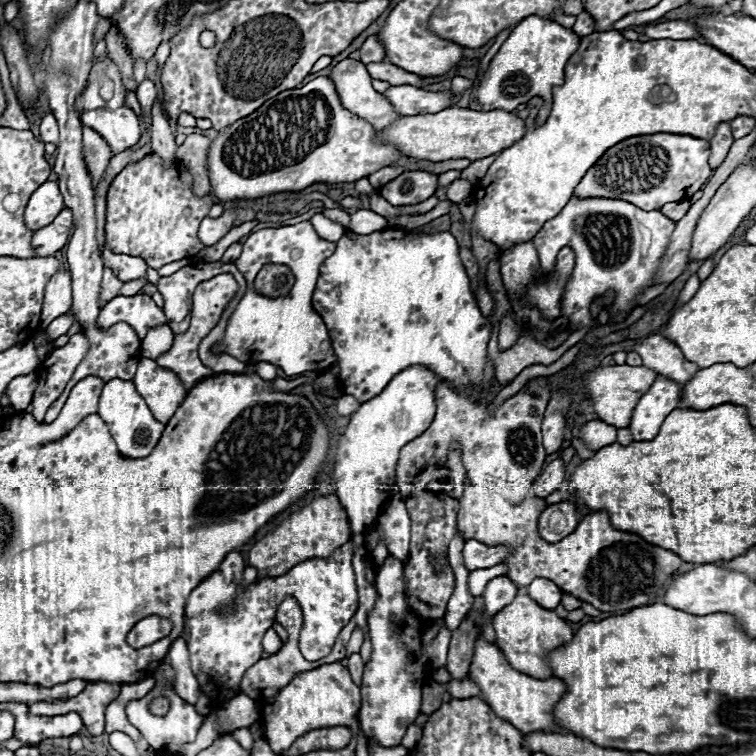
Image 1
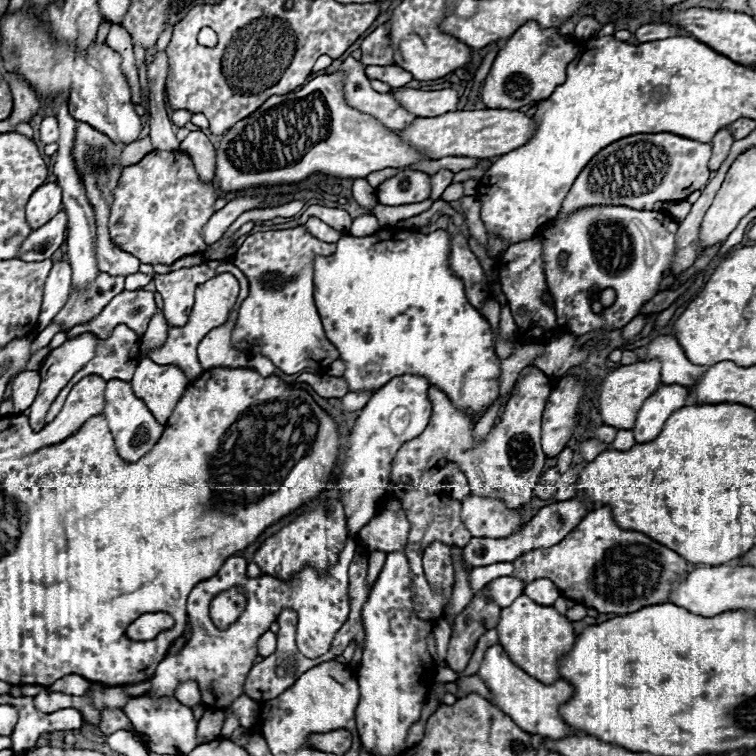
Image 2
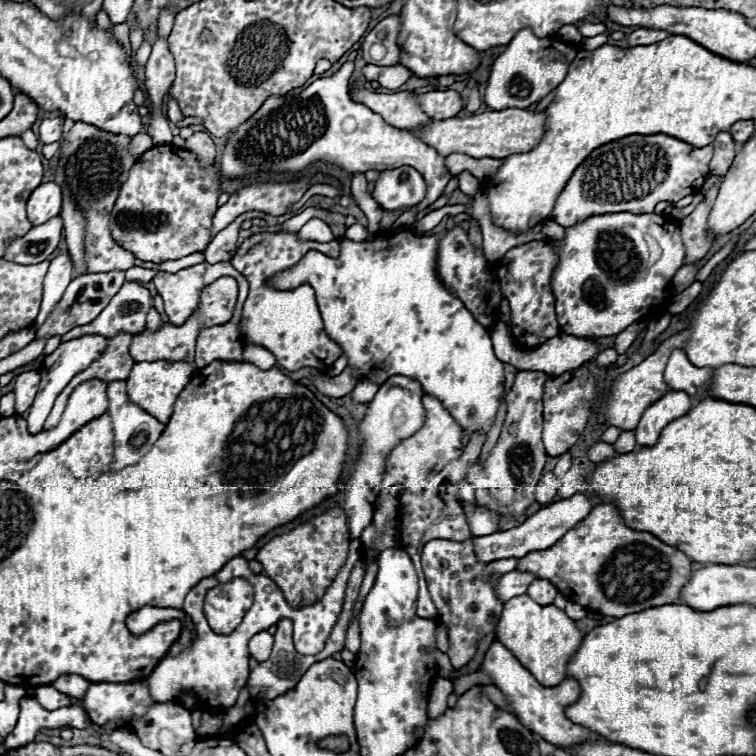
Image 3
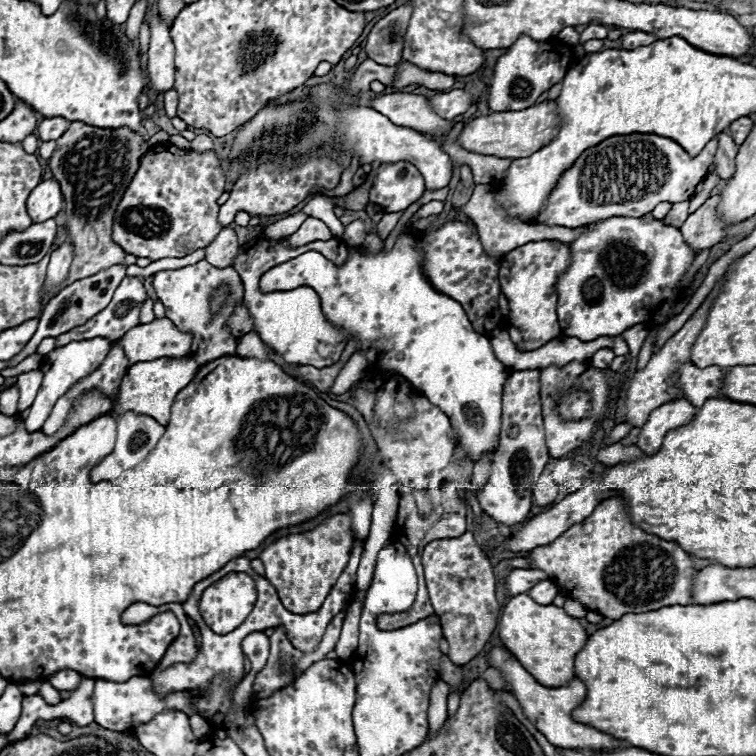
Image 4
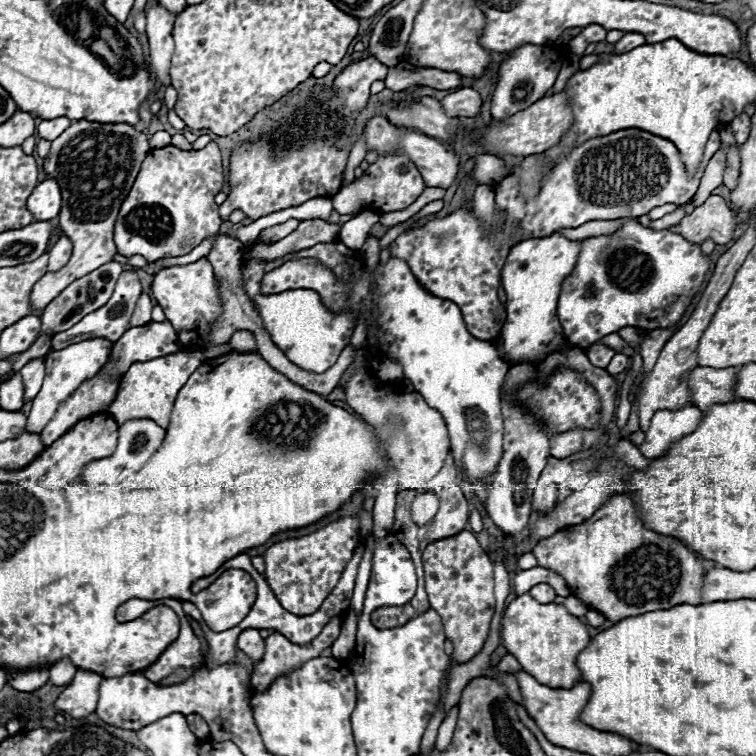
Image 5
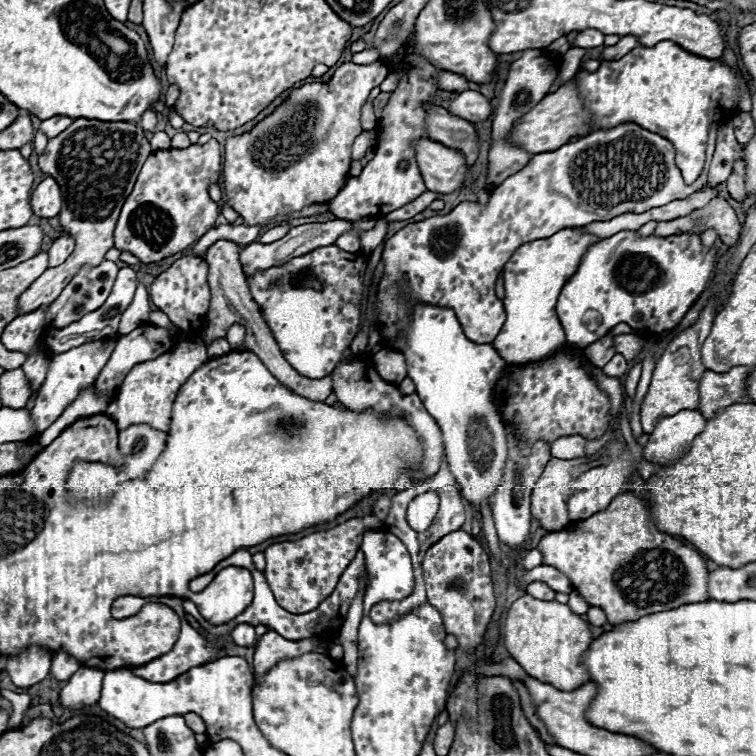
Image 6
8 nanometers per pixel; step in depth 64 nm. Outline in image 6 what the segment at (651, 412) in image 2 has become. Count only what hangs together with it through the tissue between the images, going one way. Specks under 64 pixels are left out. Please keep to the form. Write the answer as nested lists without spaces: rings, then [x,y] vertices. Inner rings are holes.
[[[680,410],[674,416],[658,420],[644,448],[644,458],[652,464],[674,464],[692,446],[692,440],[704,430],[706,418],[698,410]]]

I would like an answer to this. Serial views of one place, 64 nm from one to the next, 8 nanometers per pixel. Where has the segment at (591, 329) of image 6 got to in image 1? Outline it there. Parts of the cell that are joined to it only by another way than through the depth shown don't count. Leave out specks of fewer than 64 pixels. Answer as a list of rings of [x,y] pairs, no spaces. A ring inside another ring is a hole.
[[[570,200],[558,216],[548,220],[534,236],[544,274],[554,272],[556,254],[568,246],[574,250],[574,268],[562,290],[560,316],[576,330],[596,326],[590,314],[590,304],[606,290],[616,290],[616,300],[610,306],[610,320],[624,322],[638,306],[636,298],[654,286],[660,260],[670,244],[676,222],[666,218],[660,210],[640,210],[624,200]]]

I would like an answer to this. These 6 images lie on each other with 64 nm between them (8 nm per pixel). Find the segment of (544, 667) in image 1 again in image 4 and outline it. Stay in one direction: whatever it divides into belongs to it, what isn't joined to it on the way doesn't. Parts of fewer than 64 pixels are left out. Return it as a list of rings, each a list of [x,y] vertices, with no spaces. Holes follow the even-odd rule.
[[[520,594],[510,598],[502,608],[500,640],[542,686],[558,688],[568,686],[576,678],[574,658],[584,648],[588,634],[576,618],[564,612],[564,608],[554,604],[542,606],[528,594]]]

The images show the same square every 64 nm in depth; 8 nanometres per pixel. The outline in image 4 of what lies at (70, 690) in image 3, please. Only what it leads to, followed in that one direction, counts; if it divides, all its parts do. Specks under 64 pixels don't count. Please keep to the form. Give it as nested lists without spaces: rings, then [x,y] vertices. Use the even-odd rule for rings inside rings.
[[[58,670],[57,674],[50,678],[50,684],[54,688],[58,688],[58,690],[70,690],[70,688],[78,686],[78,680],[80,680],[78,672],[74,672],[74,670]]]

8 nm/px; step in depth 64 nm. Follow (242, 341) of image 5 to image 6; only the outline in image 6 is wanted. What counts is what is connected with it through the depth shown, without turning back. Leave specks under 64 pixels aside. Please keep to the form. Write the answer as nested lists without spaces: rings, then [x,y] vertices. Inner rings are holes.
[[[232,324],[232,326],[228,328],[228,332],[226,332],[226,338],[228,338],[230,346],[242,344],[242,340],[244,340],[244,326],[242,326],[242,324]]]

